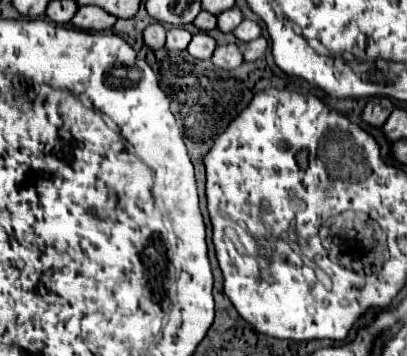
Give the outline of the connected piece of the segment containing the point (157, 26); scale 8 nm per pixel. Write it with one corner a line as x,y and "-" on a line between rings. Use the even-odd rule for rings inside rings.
154,22
150,24
146,30
144,30
144,44
152,50
160,50
166,42
166,30
160,22

